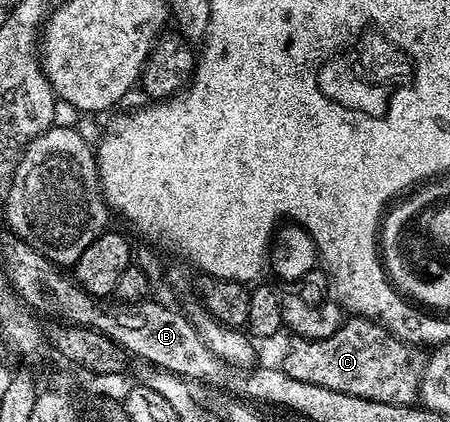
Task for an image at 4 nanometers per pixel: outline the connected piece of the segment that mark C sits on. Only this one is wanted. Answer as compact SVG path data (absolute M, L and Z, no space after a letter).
M351 317L333 337L296 338L293 343L281 360L281 366L289 377L297 377L297 381L309 381L325 389L337 389L337 393L385 401L389 405L411 405L420 398L419 386L428 356L374 319Z

